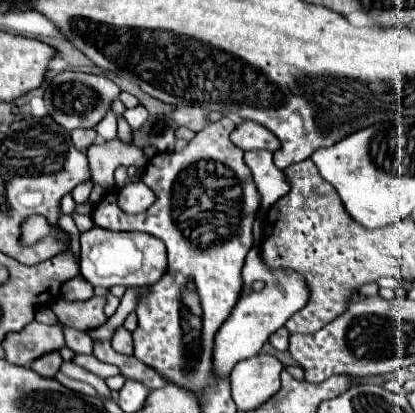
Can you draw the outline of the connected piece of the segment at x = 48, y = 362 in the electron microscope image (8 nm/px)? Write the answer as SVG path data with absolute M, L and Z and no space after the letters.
M49 351L49 353L43 353L41 357L37 357L33 363L31 363L31 369L41 373L43 377L53 377L57 371L59 371L59 365L61 365L61 355L57 351Z

